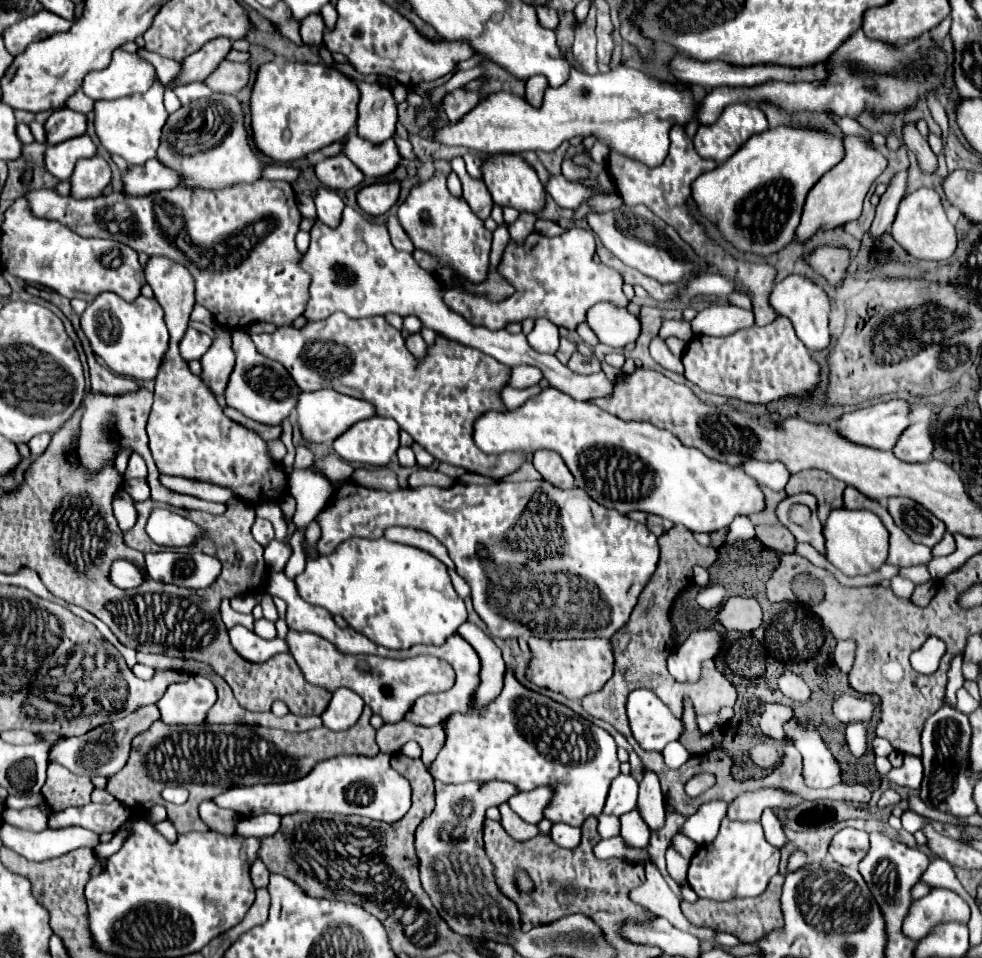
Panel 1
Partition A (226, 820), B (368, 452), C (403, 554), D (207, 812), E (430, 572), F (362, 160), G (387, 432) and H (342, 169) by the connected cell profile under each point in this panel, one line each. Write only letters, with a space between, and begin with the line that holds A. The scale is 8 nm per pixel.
A D
B G
C E
F
H

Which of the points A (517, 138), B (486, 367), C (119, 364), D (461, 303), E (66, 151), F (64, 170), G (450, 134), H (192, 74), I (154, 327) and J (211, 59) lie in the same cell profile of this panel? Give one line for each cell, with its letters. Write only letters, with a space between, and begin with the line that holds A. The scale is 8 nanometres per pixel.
A G
B
C I
D
E F
H J

